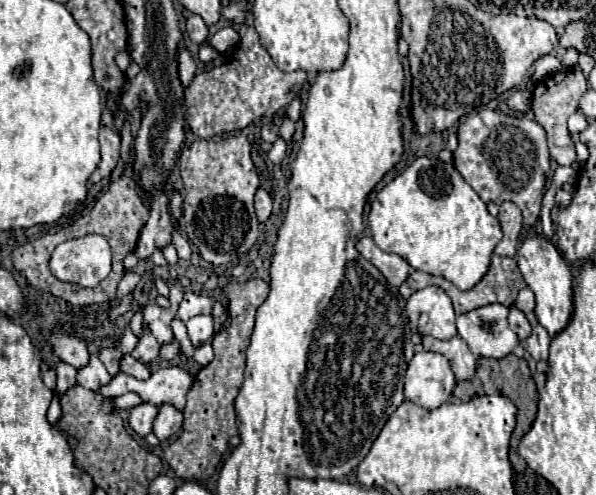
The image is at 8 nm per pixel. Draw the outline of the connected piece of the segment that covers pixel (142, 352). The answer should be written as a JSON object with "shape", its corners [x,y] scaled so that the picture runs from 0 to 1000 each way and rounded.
{"shape":[[[240,659],[240,671],[233,679],[233,691],[227,699],[227,707],[220,711],[220,719],[240,735],[250,735],[263,715],[267,715],[267,691],[260,687],[260,679],[253,675],[253,667],[247,667],[247,659]]]}

